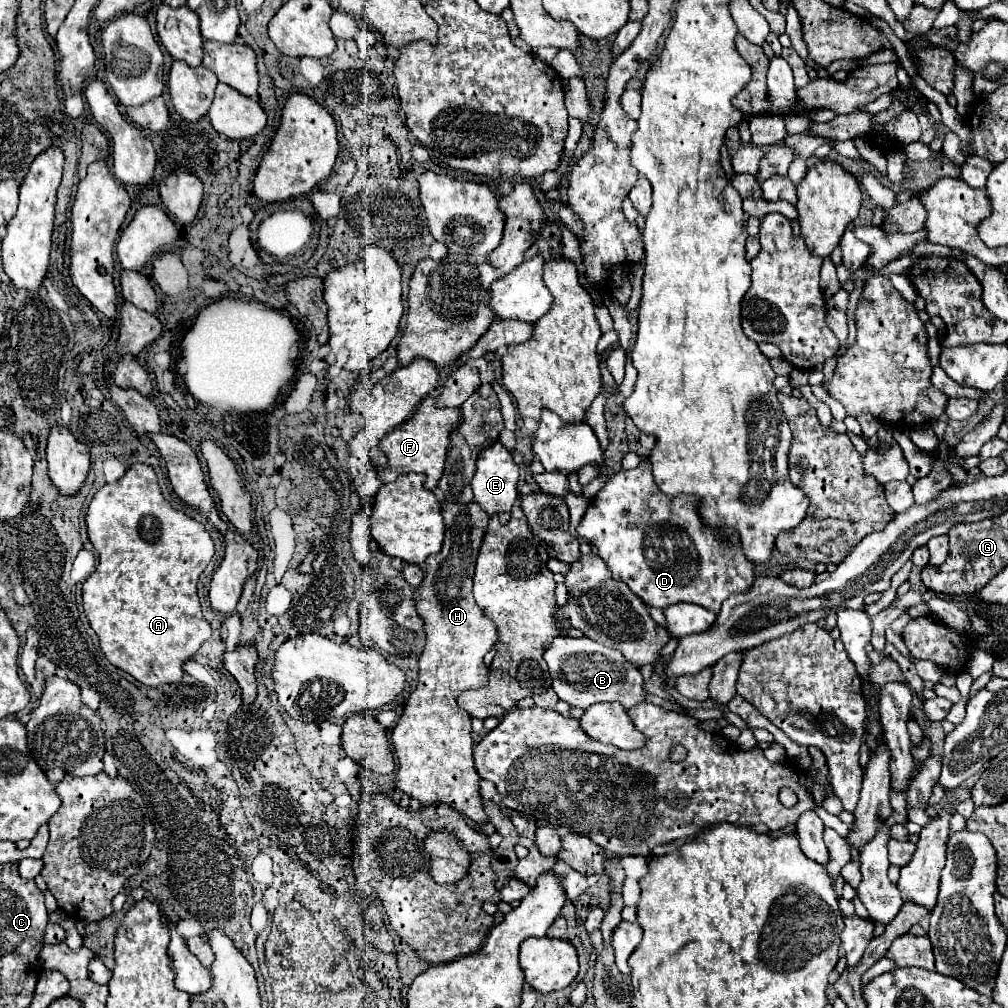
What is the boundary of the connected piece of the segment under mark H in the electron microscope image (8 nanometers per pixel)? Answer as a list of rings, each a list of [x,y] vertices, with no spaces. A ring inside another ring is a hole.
[[[473,501],[469,505],[449,505],[443,503],[443,521],[445,521],[445,541],[441,547],[441,553],[435,557],[429,557],[425,561],[425,579],[423,585],[417,587],[417,611],[421,611],[421,617],[425,619],[425,633],[427,643],[419,657],[419,683],[417,689],[409,695],[409,701],[403,709],[401,719],[397,721],[393,729],[393,749],[399,757],[399,769],[395,773],[395,787],[409,795],[411,799],[417,799],[421,809],[433,805],[433,803],[445,803],[453,807],[455,811],[463,813],[465,817],[473,819],[477,825],[487,823],[487,813],[483,809],[483,801],[479,795],[479,781],[481,775],[475,769],[473,763],[473,739],[471,739],[471,717],[457,707],[457,697],[467,689],[481,689],[489,683],[489,667],[485,665],[483,657],[493,649],[497,641],[497,627],[481,613],[481,607],[475,603],[471,593],[471,579],[475,569],[475,559],[483,541],[483,535],[487,531],[489,515],[479,509],[479,505]]]

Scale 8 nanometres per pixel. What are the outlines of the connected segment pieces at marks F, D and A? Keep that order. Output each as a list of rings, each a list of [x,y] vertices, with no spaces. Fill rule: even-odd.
[[[433,395],[425,397],[417,413],[413,415],[413,419],[405,421],[403,425],[399,425],[397,429],[393,429],[389,435],[381,439],[381,449],[389,457],[389,463],[385,469],[377,473],[377,477],[383,483],[389,483],[389,481],[395,481],[403,473],[425,473],[427,475],[425,487],[435,489],[443,475],[443,467],[445,467],[447,453],[453,443],[453,433],[457,425],[461,425],[461,409],[439,407],[437,397]]]
[[[649,459],[641,461],[639,467],[625,471],[621,469],[589,503],[577,533],[599,549],[599,557],[607,563],[613,577],[623,581],[637,597],[649,607],[665,609],[671,603],[687,601],[703,605],[713,613],[719,613],[721,603],[733,595],[743,593],[753,583],[753,563],[745,559],[741,549],[737,549],[737,537],[731,535],[733,547],[723,549],[719,537],[713,529],[705,527],[697,515],[691,497],[665,497],[655,485],[653,473],[649,469]]]
[[[135,463],[115,481],[105,483],[93,497],[87,511],[87,535],[99,553],[99,565],[83,583],[85,615],[99,637],[105,657],[125,673],[149,687],[177,683],[183,677],[183,663],[191,659],[203,641],[211,635],[203,619],[197,579],[215,553],[207,529],[181,511],[175,511],[161,495],[155,471],[145,463]]]

